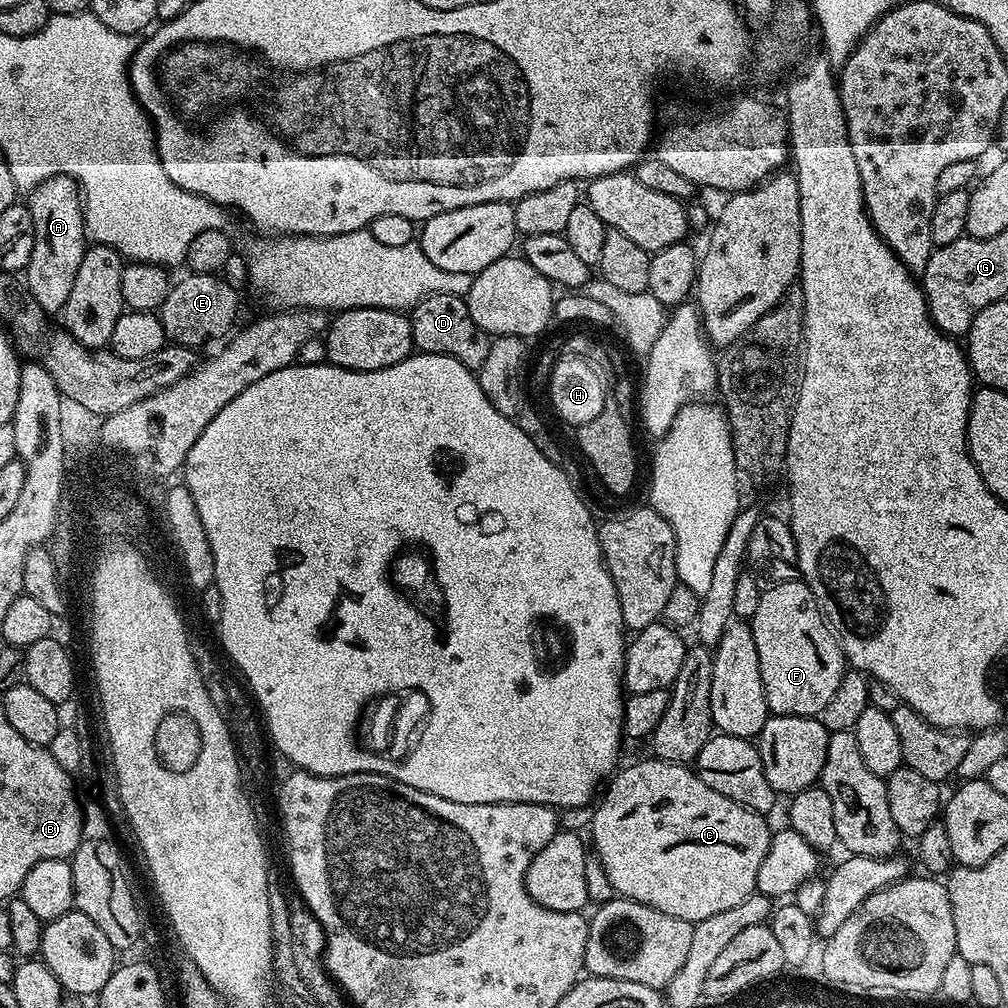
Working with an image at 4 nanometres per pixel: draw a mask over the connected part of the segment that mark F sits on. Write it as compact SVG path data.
M803 579L773 584L765 587L760 593L758 610L750 618L754 646L758 646L758 666L762 666L762 686L766 690L766 702L769 713L778 716L814 716L834 698L834 690L838 690L838 682L842 682L846 671L844 649L836 633L832 631L824 618L824 613L816 605L810 586Z

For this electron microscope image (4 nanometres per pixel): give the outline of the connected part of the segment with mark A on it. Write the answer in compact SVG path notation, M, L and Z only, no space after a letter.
M68 176L46 178L46 182L27 193L26 206L30 210L30 218L34 218L34 250L30 253L26 269L26 287L45 314L60 314L66 306L66 298L70 298L86 247L80 185Z

